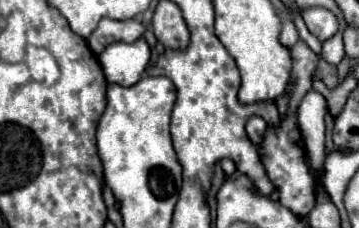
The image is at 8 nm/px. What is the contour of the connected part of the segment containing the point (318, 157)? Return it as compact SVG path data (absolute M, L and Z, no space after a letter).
M309 91L295 113L299 131L303 135L305 147L307 147L307 157L315 169L321 167L323 157L325 157L325 113L327 113L327 101L321 93Z

